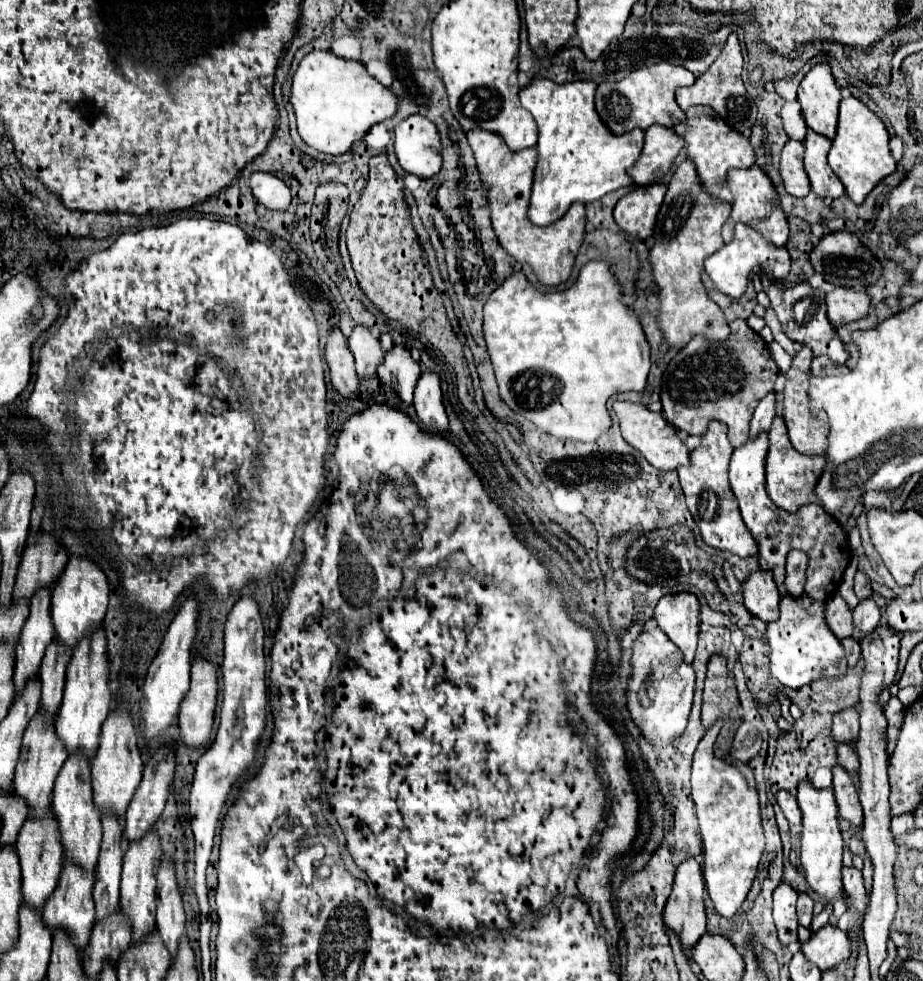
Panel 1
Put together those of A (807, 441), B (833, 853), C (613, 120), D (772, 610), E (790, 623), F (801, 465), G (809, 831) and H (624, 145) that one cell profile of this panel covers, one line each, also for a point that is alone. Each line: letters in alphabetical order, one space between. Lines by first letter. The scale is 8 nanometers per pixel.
A
B G
C
D
E
F
H

